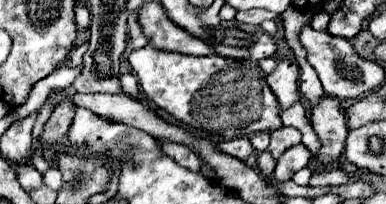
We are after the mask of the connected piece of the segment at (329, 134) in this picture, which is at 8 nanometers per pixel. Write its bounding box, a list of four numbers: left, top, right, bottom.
[312,94,348,162]

